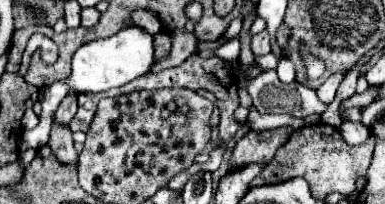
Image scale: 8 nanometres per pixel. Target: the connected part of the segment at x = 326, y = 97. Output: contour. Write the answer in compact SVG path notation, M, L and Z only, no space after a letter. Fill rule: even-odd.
M356 62L356 64L352 64L344 74L340 72L340 74L332 74L316 92L318 92L318 98L322 100L322 102L326 102L326 104L330 104L332 100L334 100L334 94L336 94L336 90L338 90L338 86L340 86L340 82L346 78L346 74L350 72L350 70L354 70L356 66L360 66L362 62Z

